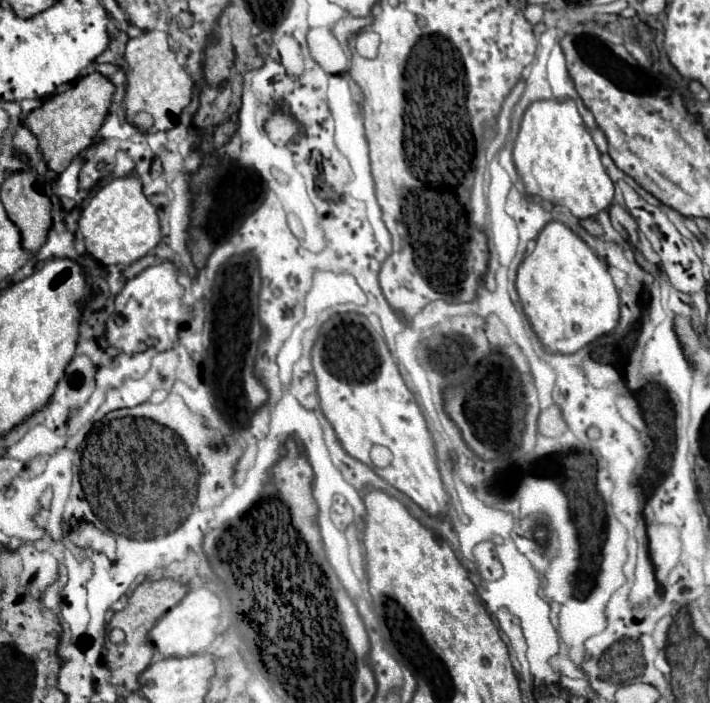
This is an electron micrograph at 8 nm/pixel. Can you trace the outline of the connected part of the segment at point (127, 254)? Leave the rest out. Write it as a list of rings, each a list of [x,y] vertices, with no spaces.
[[[119,177],[113,179],[111,183],[107,183],[105,187],[101,187],[91,201],[87,203],[87,207],[83,207],[81,217],[79,217],[79,231],[83,233],[83,241],[87,247],[87,253],[101,261],[103,265],[131,265],[137,259],[145,257],[149,251],[155,249],[155,245],[161,239],[161,231],[159,231],[159,221],[157,221],[157,209],[147,201],[147,197],[141,191],[141,183],[133,177]]]

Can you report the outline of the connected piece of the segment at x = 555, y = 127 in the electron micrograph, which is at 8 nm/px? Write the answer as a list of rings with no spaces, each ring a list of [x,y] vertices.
[[[571,99],[535,101],[525,111],[513,147],[513,163],[529,197],[541,197],[553,205],[563,205],[577,219],[597,217],[613,203],[615,185],[601,165],[599,149]]]

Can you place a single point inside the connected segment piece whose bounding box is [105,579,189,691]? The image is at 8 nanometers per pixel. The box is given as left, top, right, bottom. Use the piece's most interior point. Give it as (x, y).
(151, 599)

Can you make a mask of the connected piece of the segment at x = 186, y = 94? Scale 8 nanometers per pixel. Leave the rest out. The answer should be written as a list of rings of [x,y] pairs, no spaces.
[[[145,31],[143,35],[129,39],[123,59],[127,61],[127,89],[125,89],[125,117],[131,123],[135,113],[147,111],[153,115],[155,123],[149,133],[167,131],[173,127],[173,115],[179,115],[183,107],[189,105],[193,81],[187,71],[175,63],[175,53],[167,45],[167,33],[163,31]]]

